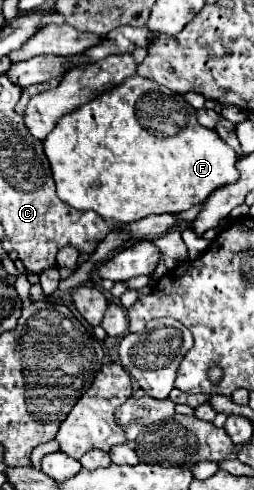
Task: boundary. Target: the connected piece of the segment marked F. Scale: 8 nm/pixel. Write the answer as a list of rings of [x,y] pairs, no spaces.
[[[129,77],[121,85],[97,95],[73,113],[61,117],[43,141],[61,201],[81,211],[95,211],[111,221],[137,221],[147,215],[181,213],[209,197],[213,189],[237,181],[237,153],[213,131],[197,125],[195,109],[183,99],[143,77]]]

